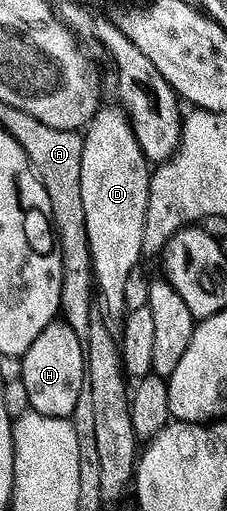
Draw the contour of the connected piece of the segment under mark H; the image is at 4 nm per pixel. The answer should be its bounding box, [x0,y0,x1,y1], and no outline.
[20,319,86,418]

